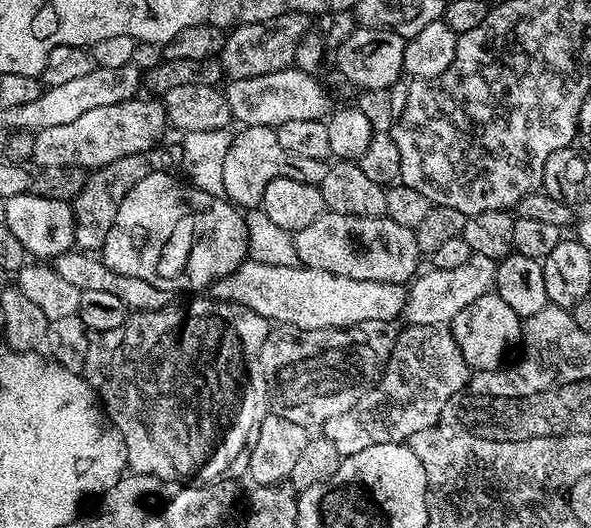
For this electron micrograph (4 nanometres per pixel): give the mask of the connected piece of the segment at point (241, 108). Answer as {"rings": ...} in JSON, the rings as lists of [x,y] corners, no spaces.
{"rings":[[[296,66],[280,69],[264,76],[230,79],[223,93],[236,123],[246,126],[272,126],[290,120],[323,120],[332,111],[331,98],[316,75],[303,72]]]}

